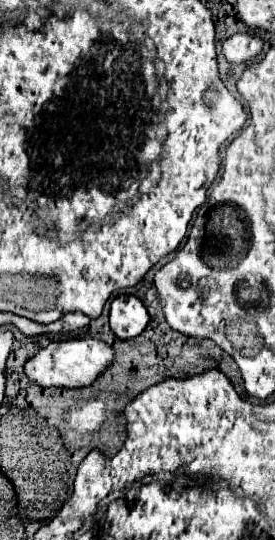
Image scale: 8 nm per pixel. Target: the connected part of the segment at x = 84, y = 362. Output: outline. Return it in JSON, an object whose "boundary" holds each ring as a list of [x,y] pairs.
{"boundary":[[[83,337],[83,339],[71,339],[63,343],[51,343],[49,347],[41,349],[31,361],[25,365],[25,373],[31,381],[35,381],[41,387],[67,387],[67,389],[81,389],[93,385],[93,381],[107,371],[107,367],[113,365],[113,347],[107,343]]]}

